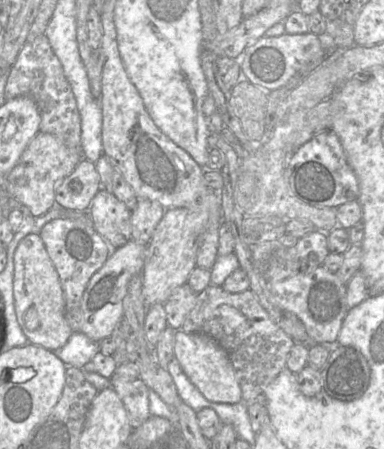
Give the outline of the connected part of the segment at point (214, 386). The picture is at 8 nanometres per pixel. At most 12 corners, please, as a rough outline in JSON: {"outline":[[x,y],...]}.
{"outline":[[179,329],[173,355],[208,401],[242,401],[228,354]]}

